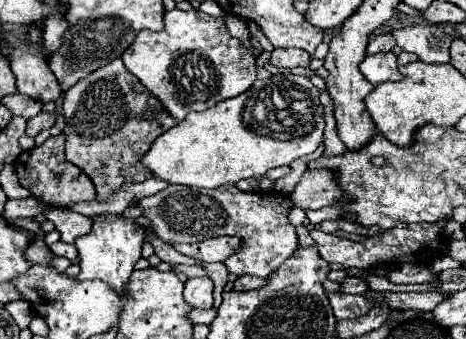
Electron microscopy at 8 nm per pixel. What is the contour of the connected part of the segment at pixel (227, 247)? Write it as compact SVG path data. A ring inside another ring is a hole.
M218 236L200 244L174 244L174 248L202 262L224 262L238 252L238 248L242 248L242 240L236 236Z

